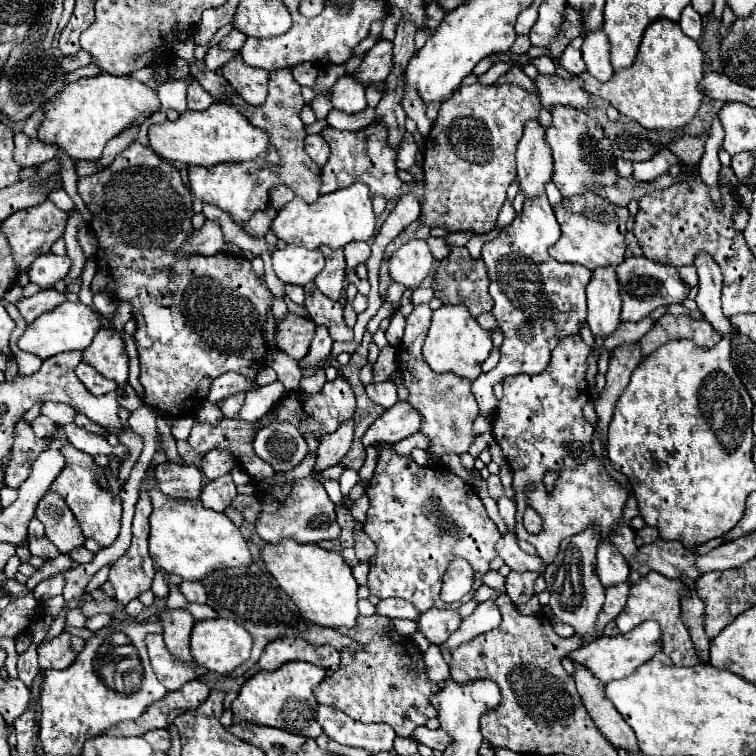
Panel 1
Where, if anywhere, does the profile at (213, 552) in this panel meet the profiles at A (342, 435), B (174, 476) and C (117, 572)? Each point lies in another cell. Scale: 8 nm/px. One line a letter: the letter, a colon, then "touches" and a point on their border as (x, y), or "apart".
A: apart
B: touches (169, 495)
C: touches (149, 525)

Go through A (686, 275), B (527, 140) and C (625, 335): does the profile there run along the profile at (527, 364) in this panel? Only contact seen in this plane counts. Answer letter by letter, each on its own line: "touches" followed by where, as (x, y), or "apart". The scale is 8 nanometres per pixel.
A: apart
B: touches (535, 197)
C: apart

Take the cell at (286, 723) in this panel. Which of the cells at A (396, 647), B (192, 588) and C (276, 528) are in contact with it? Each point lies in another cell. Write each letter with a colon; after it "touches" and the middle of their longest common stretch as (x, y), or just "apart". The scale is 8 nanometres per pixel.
A: touches (314, 687)
B: apart
C: apart

